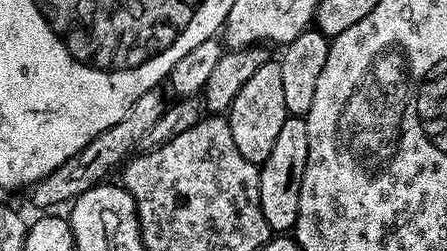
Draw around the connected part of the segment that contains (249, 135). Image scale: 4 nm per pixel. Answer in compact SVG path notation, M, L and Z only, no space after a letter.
M270 61L259 65L247 85L239 89L239 97L229 106L227 118L231 125L231 138L239 148L239 153L247 157L247 161L258 165L271 157L271 148L275 145L275 137L279 137L279 129L283 129L283 121L287 112L283 105L283 80L279 62Z

